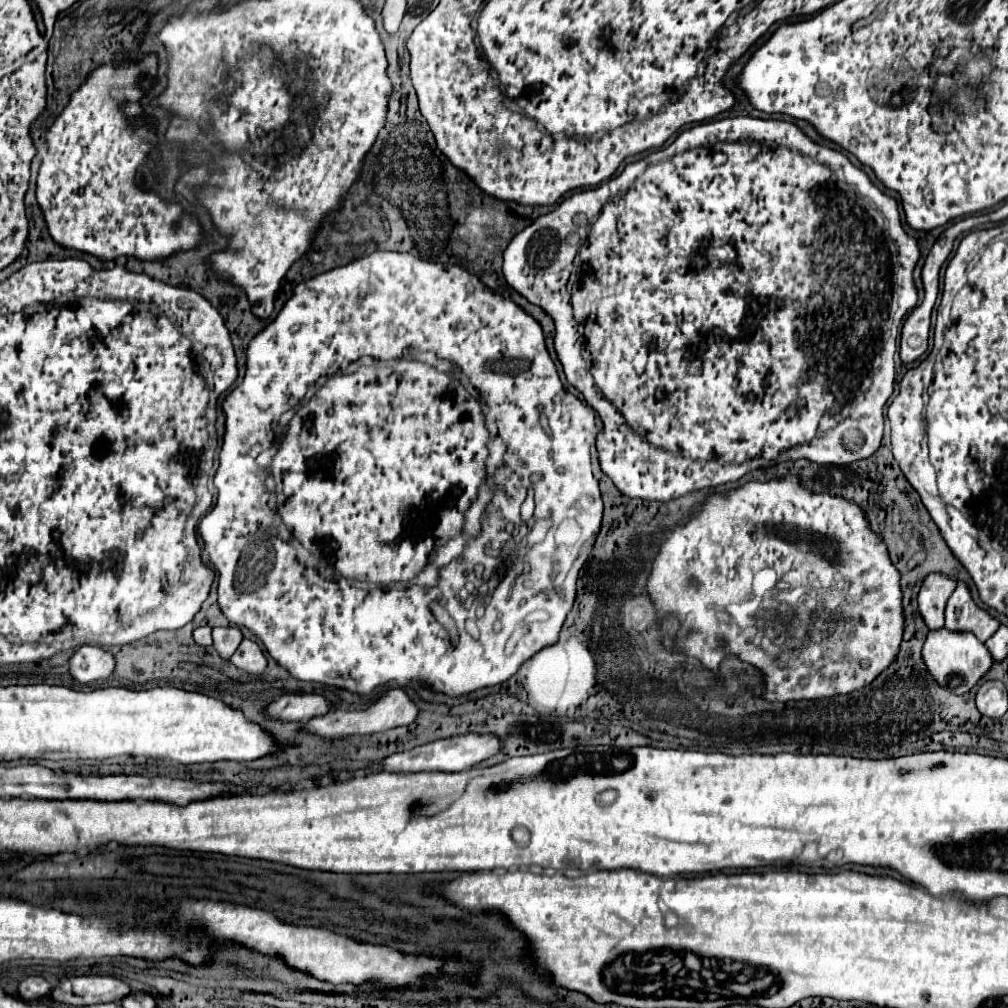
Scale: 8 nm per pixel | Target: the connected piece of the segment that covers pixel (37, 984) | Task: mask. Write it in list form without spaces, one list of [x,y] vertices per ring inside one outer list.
[[[27,976],[19,984],[19,996],[23,1000],[35,1000],[41,996],[47,996],[51,992],[51,984],[45,982],[41,976]]]

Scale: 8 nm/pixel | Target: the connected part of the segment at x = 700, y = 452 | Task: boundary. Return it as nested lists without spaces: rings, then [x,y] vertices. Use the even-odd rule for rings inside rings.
[[[743,116],[735,120],[715,120],[691,126],[683,130],[671,146],[655,150],[647,158],[627,164],[619,176],[604,182],[603,186],[595,190],[575,192],[573,196],[565,198],[553,212],[539,216],[533,224],[529,224],[511,240],[511,244],[503,252],[503,258],[505,258],[503,274],[507,284],[515,288],[521,296],[525,296],[531,304],[541,306],[555,320],[557,358],[563,364],[567,382],[583,394],[585,402],[591,408],[595,408],[603,420],[605,428],[597,436],[599,462],[601,470],[613,480],[613,484],[621,494],[629,498],[669,502],[673,498],[703,488],[715,488],[719,484],[735,482],[743,474],[757,468],[767,468],[775,462],[805,458],[817,464],[851,464],[861,458],[869,458],[871,454],[877,452],[883,438],[883,406],[893,394],[893,376],[895,376],[893,356],[897,350],[899,326],[905,314],[913,310],[919,300],[913,282],[913,270],[919,260],[919,246],[917,240],[907,236],[907,232],[901,226],[897,200],[883,194],[861,168],[851,164],[851,160],[843,152],[813,142],[797,124],[785,120],[761,120]],[[797,154],[805,158],[807,166],[801,168],[801,172],[797,170],[797,178],[789,182],[789,174],[793,174],[793,158],[797,158]],[[807,158],[809,160],[813,158],[813,162],[821,162],[821,166],[809,164]],[[577,234],[587,234],[587,240],[581,246],[581,250]],[[579,336],[585,346],[583,354],[593,354],[591,360],[587,360],[587,356],[583,360]],[[823,384],[827,384],[827,390],[821,390]]]

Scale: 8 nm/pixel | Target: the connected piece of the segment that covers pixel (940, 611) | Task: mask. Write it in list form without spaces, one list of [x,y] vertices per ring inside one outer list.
[[[929,574],[919,592],[919,614],[923,616],[929,630],[943,628],[945,602],[953,594],[957,582],[943,574]]]

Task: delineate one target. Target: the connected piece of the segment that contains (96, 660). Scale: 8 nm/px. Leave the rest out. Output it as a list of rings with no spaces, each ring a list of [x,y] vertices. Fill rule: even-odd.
[[[81,646],[69,658],[69,674],[81,684],[103,680],[113,672],[113,668],[113,654],[99,646]]]

